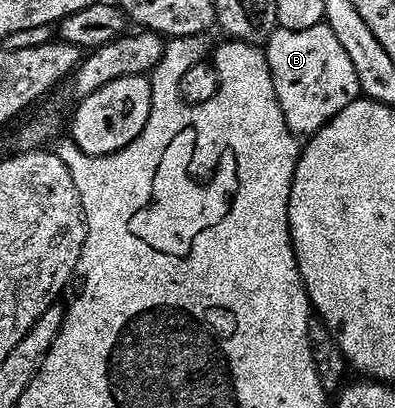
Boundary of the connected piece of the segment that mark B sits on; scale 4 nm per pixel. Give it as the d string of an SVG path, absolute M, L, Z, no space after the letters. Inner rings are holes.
M324 22L311 30L298 32L278 27L267 41L267 55L277 101L281 103L283 114L293 118L289 120L289 129L298 138L316 136L329 121L362 95L359 74L355 74L347 50L343 50L339 38L335 38ZM293 116L306 116L306 120L295 120Z

